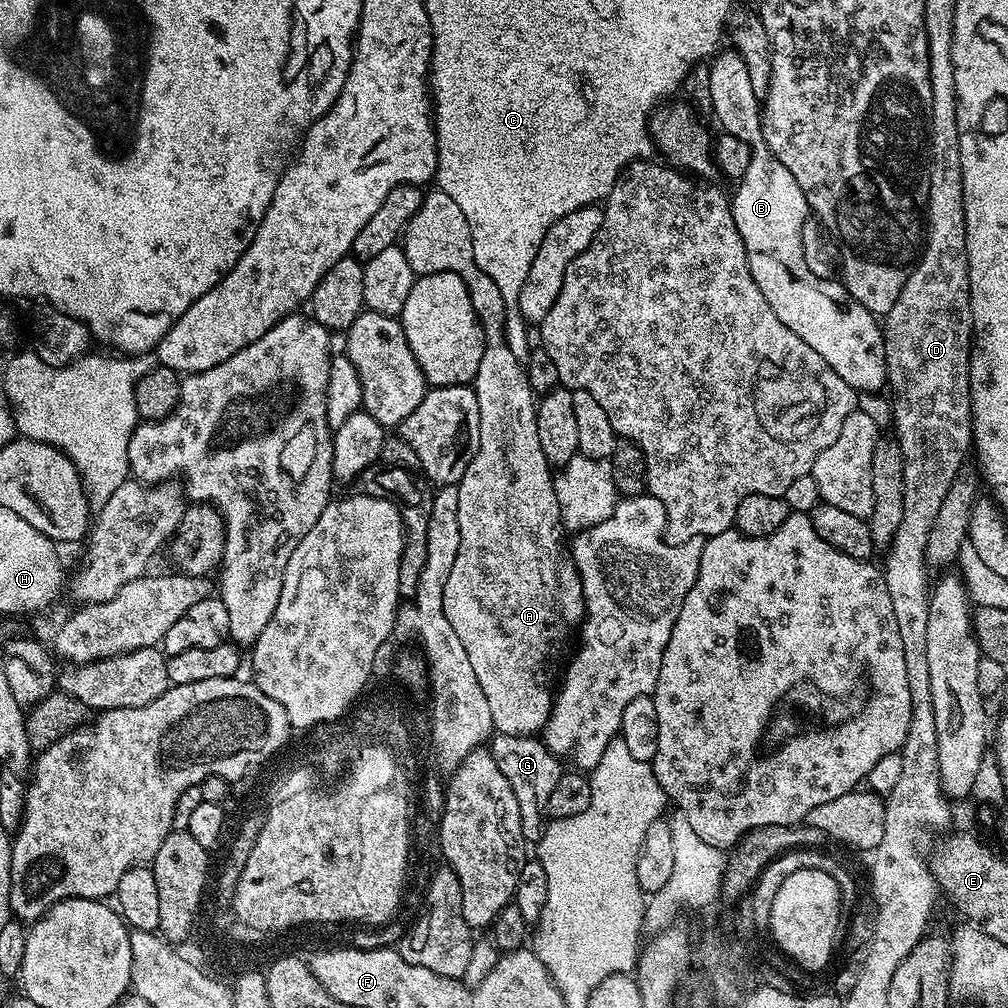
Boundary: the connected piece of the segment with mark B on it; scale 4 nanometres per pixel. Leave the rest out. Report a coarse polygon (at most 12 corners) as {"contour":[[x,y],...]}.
{"contour":[[735,50],[708,96],[752,148],[730,196],[758,290],[857,393],[887,385],[881,321],[803,257],[810,209],[762,134]]}

